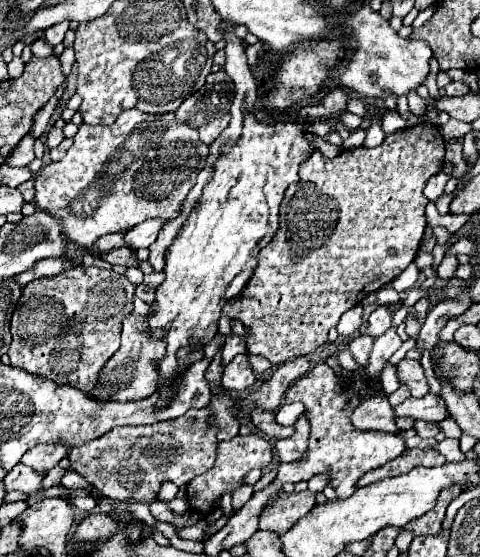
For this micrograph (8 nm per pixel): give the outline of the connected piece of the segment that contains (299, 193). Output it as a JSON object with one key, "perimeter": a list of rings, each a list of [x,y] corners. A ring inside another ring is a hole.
{"perimeter":[[[424,122],[384,136],[384,142],[376,148],[358,146],[342,150],[332,160],[314,150],[300,164],[300,180],[286,190],[280,206],[280,230],[260,250],[258,268],[244,292],[230,298],[222,308],[222,314],[238,318],[250,328],[246,344],[252,354],[268,358],[274,366],[310,354],[328,340],[328,330],[338,324],[348,308],[392,282],[414,262],[424,228],[428,226],[424,214],[428,198],[422,190],[428,178],[442,170],[444,152],[446,142],[440,128]],[[390,248],[394,248],[394,256],[388,254]]]}

